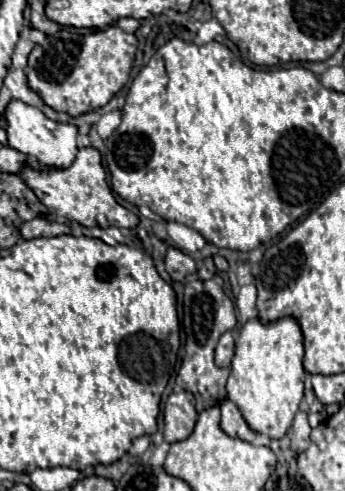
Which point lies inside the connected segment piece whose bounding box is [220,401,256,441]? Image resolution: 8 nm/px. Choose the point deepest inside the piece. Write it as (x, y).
(233, 423)

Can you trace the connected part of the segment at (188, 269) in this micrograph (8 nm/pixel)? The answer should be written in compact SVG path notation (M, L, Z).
M174 247L168 249L164 263L174 281L184 281L188 275L194 275L198 271L196 261L190 255L186 255L184 251L174 249Z

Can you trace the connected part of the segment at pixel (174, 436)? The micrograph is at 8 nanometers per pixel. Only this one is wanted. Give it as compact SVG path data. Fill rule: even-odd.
M176 391L168 397L164 409L164 439L168 443L176 443L186 439L196 425L198 411L194 409L194 395L188 391Z

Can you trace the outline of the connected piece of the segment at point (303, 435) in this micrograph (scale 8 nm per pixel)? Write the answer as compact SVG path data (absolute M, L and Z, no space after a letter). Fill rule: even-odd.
M298 413L294 417L294 423L290 427L290 441L292 441L292 449L296 453L302 453L302 451L308 449L308 443L310 443L310 425L308 425L306 413Z

